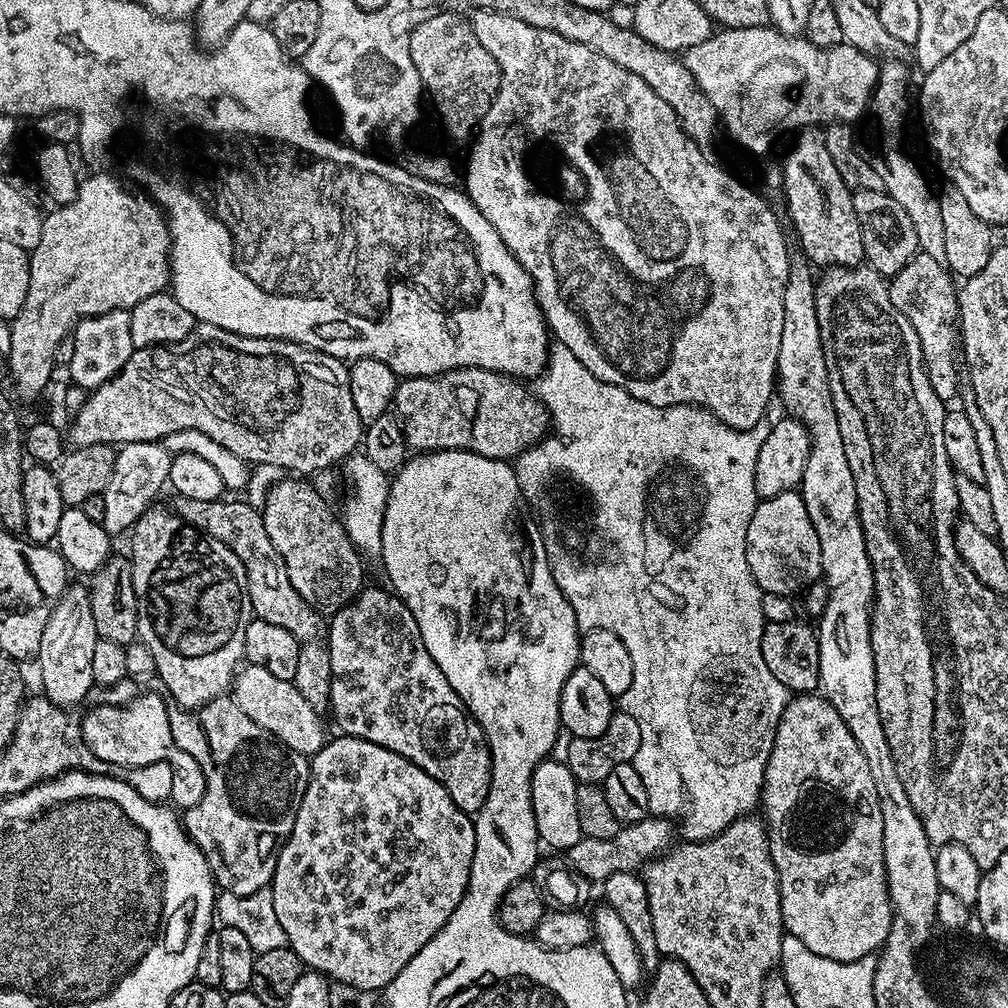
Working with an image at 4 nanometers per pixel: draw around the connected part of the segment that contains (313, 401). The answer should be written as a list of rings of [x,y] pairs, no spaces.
[[[197,323],[195,328],[182,338],[182,342],[160,344],[156,348],[138,348],[122,366],[122,370],[114,378],[110,378],[102,386],[91,389],[87,393],[83,406],[71,417],[66,429],[66,440],[72,448],[94,446],[95,444],[111,444],[123,446],[134,442],[162,442],[170,434],[182,430],[202,430],[209,438],[214,438],[218,446],[226,446],[230,454],[238,454],[249,465],[269,464],[272,468],[285,468],[288,474],[308,474],[304,472],[320,472],[331,464],[339,465],[347,461],[362,444],[362,425],[358,418],[358,410],[354,410],[354,397],[350,394],[349,365],[343,360],[334,358],[325,352],[308,348],[304,344],[296,344],[292,340],[275,340],[274,338],[254,338],[234,334],[230,330],[222,330],[213,324]]]

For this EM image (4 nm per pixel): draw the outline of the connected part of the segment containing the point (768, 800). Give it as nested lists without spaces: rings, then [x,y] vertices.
[[[796,694],[782,710],[782,718],[776,727],[774,742],[770,750],[770,758],[764,771],[762,789],[762,819],[768,830],[768,845],[772,861],[780,883],[780,901],[782,902],[782,918],[787,935],[798,938],[806,950],[814,950],[814,954],[822,954],[822,958],[830,958],[834,962],[854,962],[864,956],[871,956],[883,949],[892,925],[892,903],[888,897],[886,882],[886,866],[882,854],[882,810],[878,802],[878,790],[874,790],[874,778],[870,778],[870,766],[866,766],[866,754],[858,750],[858,742],[854,742],[854,734],[846,730],[846,722],[838,715],[838,710],[830,706],[820,694]]]

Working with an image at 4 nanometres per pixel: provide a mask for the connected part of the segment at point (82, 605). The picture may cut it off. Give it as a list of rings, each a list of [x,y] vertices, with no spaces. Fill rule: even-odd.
[[[73,583],[64,589],[58,601],[52,607],[46,630],[42,630],[40,639],[40,684],[43,695],[53,704],[68,710],[71,704],[80,704],[84,695],[94,688],[92,683],[92,664],[94,646],[98,639],[94,626],[94,614],[90,610],[89,589]]]

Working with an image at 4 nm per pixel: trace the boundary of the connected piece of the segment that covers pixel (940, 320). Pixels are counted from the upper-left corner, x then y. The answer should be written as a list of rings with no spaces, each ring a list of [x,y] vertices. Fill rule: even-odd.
[[[919,251],[896,276],[891,277],[888,284],[890,302],[906,314],[910,326],[914,326],[914,334],[918,334],[930,387],[945,402],[955,401],[962,387],[962,368],[958,363],[958,288],[952,283],[954,277],[941,261]]]

